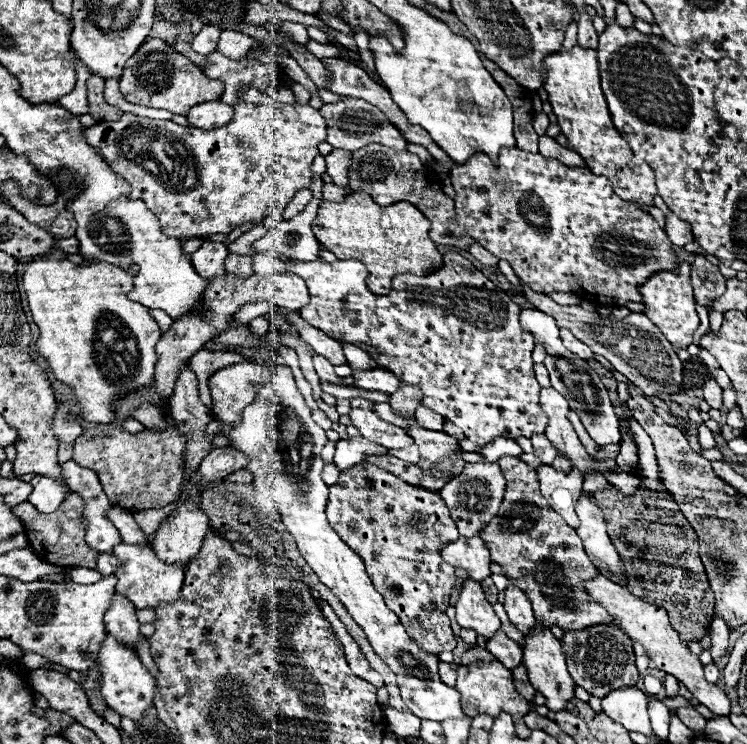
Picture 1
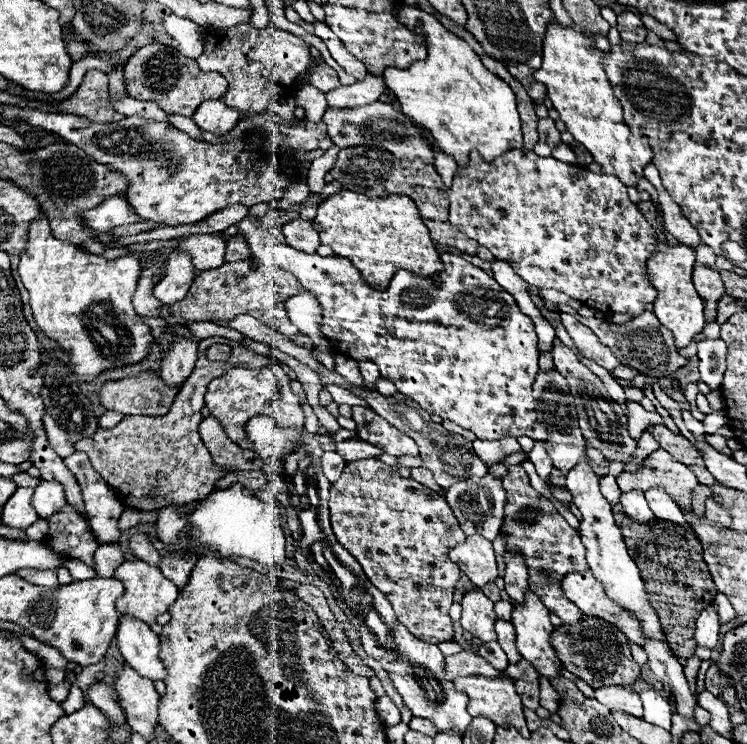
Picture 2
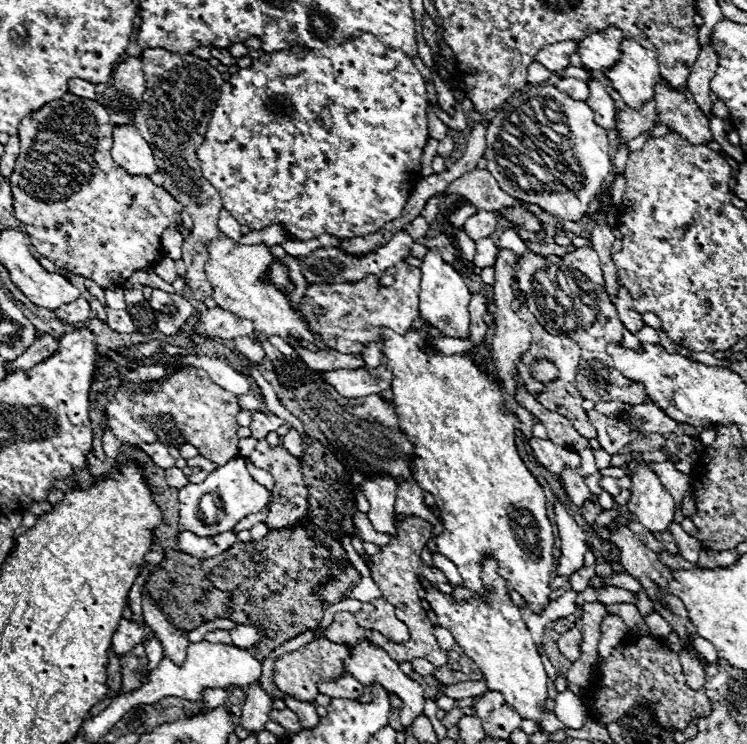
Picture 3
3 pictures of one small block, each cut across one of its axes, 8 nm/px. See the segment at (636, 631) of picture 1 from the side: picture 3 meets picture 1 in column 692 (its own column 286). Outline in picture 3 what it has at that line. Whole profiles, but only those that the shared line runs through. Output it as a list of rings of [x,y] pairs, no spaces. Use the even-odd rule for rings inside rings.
[[[326,638],[310,642],[306,646],[302,646],[296,652],[284,654],[276,660],[274,664],[274,684],[278,686],[278,690],[282,690],[286,696],[292,696],[294,700],[300,702],[316,702],[318,696],[318,682],[322,680],[336,680],[344,674],[344,658],[350,656],[346,646],[336,646],[336,642],[328,642]]]

